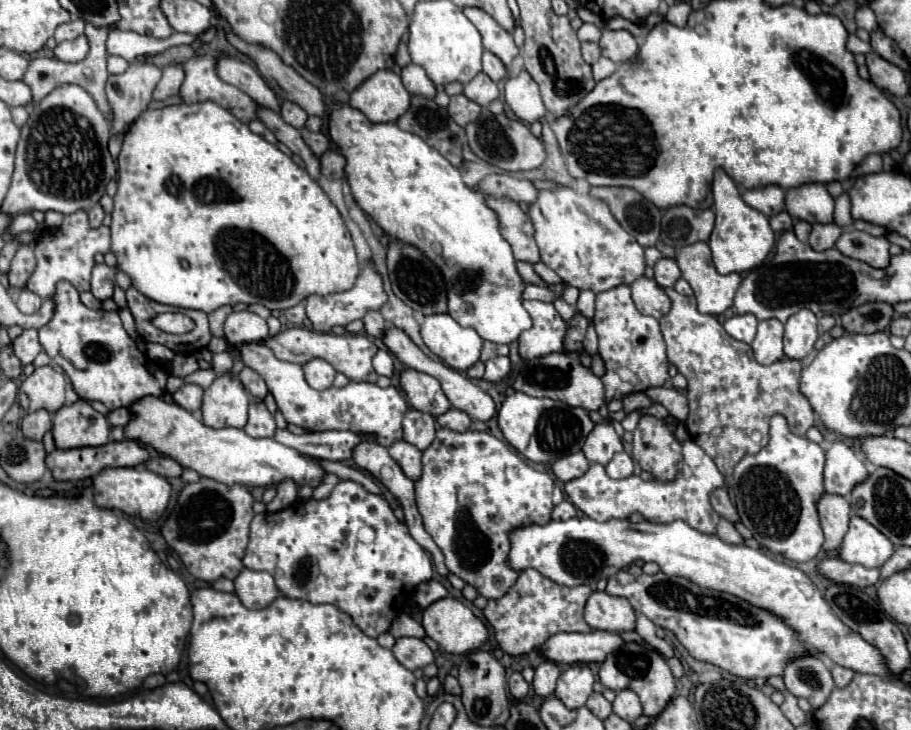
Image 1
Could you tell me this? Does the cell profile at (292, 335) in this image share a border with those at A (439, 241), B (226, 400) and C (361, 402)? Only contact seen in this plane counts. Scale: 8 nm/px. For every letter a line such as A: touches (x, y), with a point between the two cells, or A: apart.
A: apart
B: apart
C: touches (280, 359)

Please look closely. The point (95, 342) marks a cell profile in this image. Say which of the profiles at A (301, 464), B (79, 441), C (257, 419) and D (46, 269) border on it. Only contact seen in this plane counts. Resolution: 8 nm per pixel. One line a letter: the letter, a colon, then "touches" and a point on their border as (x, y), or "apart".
A: touches (143, 397)
B: touches (83, 399)
C: apart
D: touches (66, 281)

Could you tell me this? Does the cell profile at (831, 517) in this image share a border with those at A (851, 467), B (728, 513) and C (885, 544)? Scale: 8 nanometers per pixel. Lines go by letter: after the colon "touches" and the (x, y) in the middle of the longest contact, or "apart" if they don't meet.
A: touches (837, 494)
B: apart
C: touches (845, 533)

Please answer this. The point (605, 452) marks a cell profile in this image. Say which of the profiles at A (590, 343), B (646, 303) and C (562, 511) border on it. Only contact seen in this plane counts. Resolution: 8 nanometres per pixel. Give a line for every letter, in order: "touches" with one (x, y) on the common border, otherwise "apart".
A: apart
B: apart
C: apart

